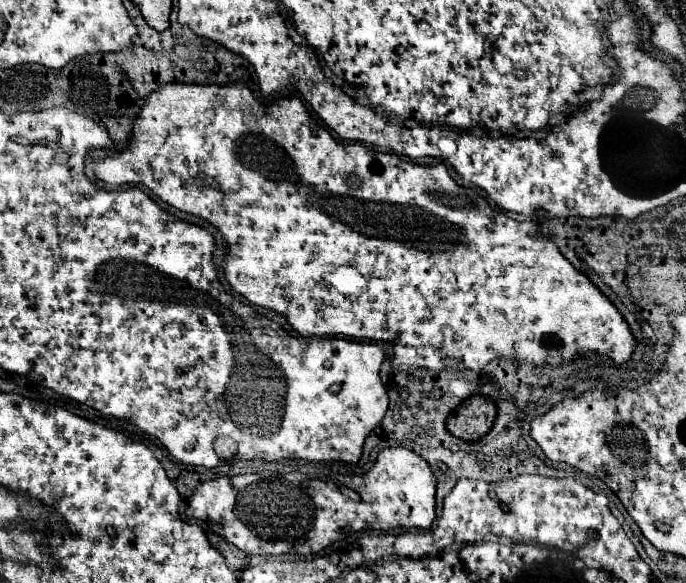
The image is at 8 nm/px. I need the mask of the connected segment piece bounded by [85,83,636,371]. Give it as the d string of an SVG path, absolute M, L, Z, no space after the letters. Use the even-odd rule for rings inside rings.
M172 83L172 85L164 85L164 87L160 87L158 91L154 91L152 95L146 97L146 105L144 105L140 117L138 117L136 123L134 123L132 145L130 145L126 151L122 151L122 153L116 151L114 147L109 150L97 150L97 152L106 153L98 154L94 158L89 157L86 161L85 173L96 186L108 190L113 190L115 187L126 184L142 185L142 179L146 179L146 175L150 175L150 171L162 171L162 175L182 175L182 179L194 179L194 163L198 163L198 179L202 179L202 183L210 183L210 187L218 187L218 191L222 191L222 195L226 195L226 211L222 211L222 215L218 215L218 227L216 228L220 229L220 233L224 235L224 239L226 239L228 245L230 245L230 247L228 247L226 261L224 261L224 265L226 265L226 279L228 279L230 287L232 287L236 293L244 295L250 303L260 305L260 307L266 307L266 309L274 309L274 311L282 313L282 315L290 321L290 325L292 325L300 335L336 335L336 333L340 333L340 335L354 337L354 339L392 341L392 343L398 347L398 349L394 351L394 361L392 361L394 371L410 371L410 369L416 369L416 367L426 367L426 369L436 369L436 371L438 371L438 369L448 369L448 367L446 367L448 363L446 363L444 357L450 357L450 361L456 359L456 361L458 361L458 369L474 369L474 371L476 371L476 369L482 369L488 361L492 361L492 359L496 359L496 357L518 357L520 361L530 361L530 363L534 361L534 363L538 363L538 365L546 365L546 363L562 363L562 361L572 359L572 357L576 357L576 355L602 353L602 355L608 355L610 359L614 359L616 363L626 363L626 361L630 359L632 351L634 351L636 341L634 341L634 337L632 337L632 333L630 333L626 321L624 321L622 315L618 313L618 309L590 283L590 279L588 279L586 275L582 275L572 263L568 263L568 261L564 259L564 255L558 251L558 247L556 247L552 241L548 241L544 235L540 235L540 231L538 231L532 223L520 223L520 221L514 221L514 219L506 217L504 213L492 211L492 207L486 203L486 199L482 199L476 191L460 187L460 185L448 175L448 169L446 169L444 163L434 165L434 167L422 167L422 165L406 163L402 157L392 155L392 153L370 151L370 149L364 147L364 145L340 145L340 143L336 143L336 141L330 137L328 129L324 129L324 127L314 127L312 117L308 115L304 103L300 101L298 97L278 99L278 101L274 101L274 103L270 103L270 105L262 105L262 103L258 103L258 101L254 99L252 91L250 91L244 83L230 83L230 85L188 85L188 83ZM352 173L358 175L358 177L362 179L362 187L360 187L358 191L352 191L352 189L346 185L346 181L344 181L344 179L346 179L348 175L352 175Z

